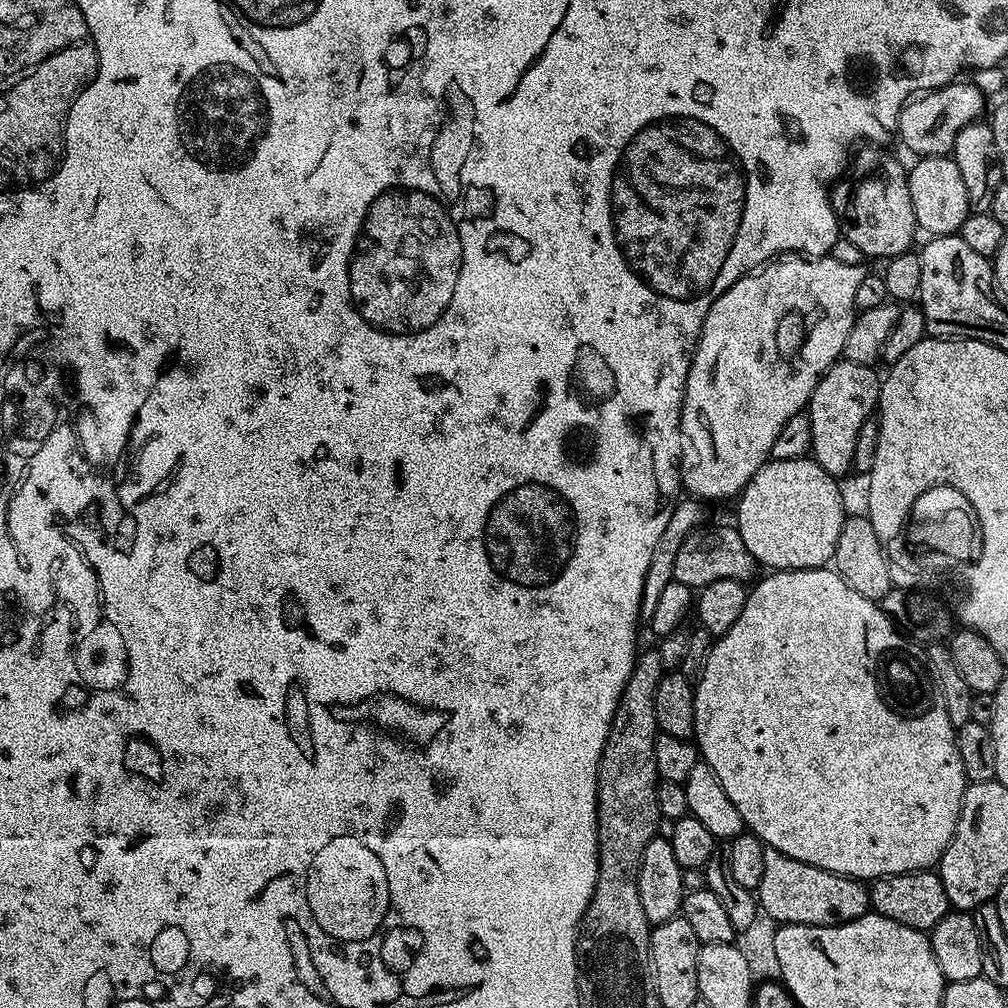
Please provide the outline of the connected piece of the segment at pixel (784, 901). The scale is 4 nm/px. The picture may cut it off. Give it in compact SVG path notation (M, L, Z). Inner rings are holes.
M765 847L766 867L758 889L758 904L770 919L781 924L809 924L810 926L830 926L845 924L867 916L870 911L870 892L861 881L850 876L839 876L798 862L778 850Z

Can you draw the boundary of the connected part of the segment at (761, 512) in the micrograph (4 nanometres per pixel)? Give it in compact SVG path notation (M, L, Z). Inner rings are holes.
M801 458L798 460L773 460L769 459L751 478L743 492L740 493L736 504L736 520L734 519L734 527L740 531L742 542L746 542L746 550L750 550L753 561L757 565L765 564L768 570L787 570L789 568L822 568L831 561L832 555L836 552L836 543L838 542L838 534L842 534L842 526L846 519L846 511L844 512L844 496L840 493L837 477L831 476L826 470L822 470L822 466L818 466L816 461L811 458Z

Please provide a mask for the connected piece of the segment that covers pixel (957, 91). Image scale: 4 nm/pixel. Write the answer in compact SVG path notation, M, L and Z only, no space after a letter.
M953 82L934 88L931 92L917 95L908 101L900 111L896 123L898 140L901 140L917 157L947 156L952 151L958 134L967 124L981 119L980 111L984 108L986 97L971 82Z

